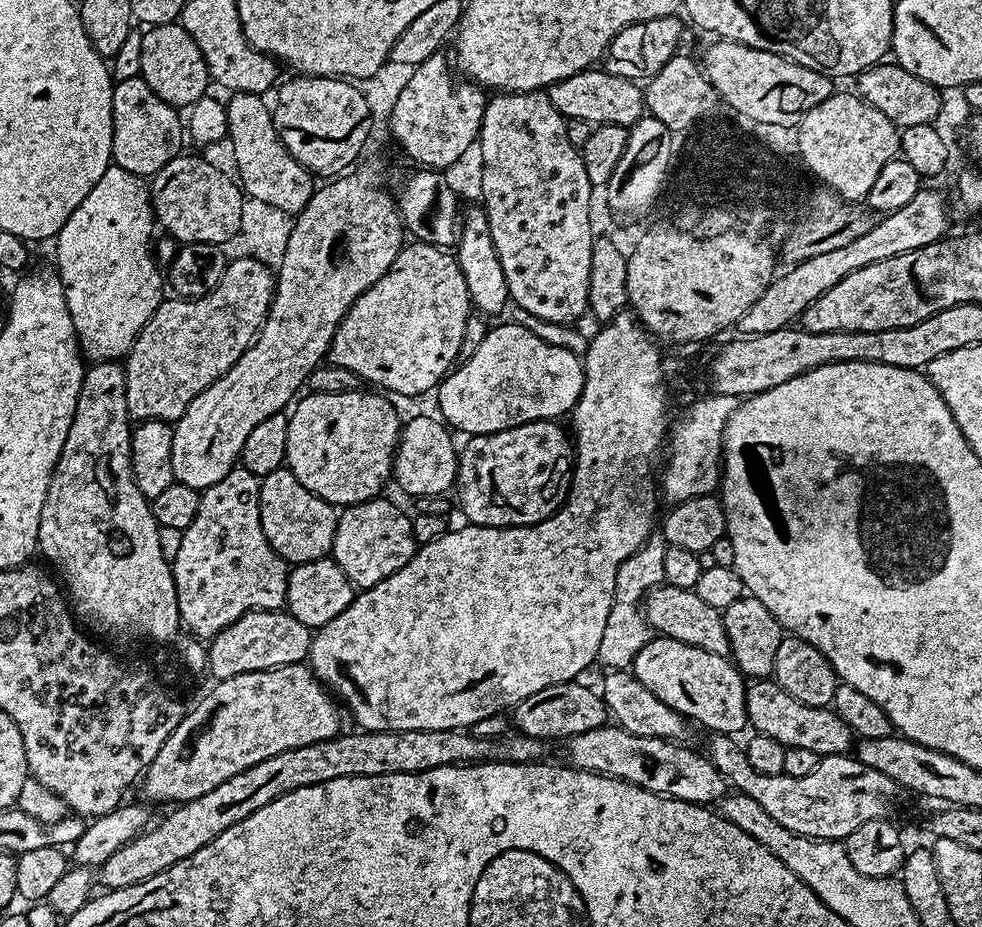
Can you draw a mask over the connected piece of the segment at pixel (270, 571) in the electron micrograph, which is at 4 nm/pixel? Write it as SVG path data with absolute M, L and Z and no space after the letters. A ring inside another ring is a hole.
M243 466L232 468L226 478L222 478L222 482L203 489L198 518L194 518L194 522L190 522L190 526L179 533L180 545L176 548L176 557L173 555L170 563L180 623L201 641L211 641L212 637L226 630L226 626L238 622L242 614L258 610L275 612L285 607L290 568L270 546L270 542L266 542L266 534L262 534L260 482L261 477L250 474L250 470Z

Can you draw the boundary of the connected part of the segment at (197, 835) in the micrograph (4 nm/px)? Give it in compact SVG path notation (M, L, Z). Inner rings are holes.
M459 728L401 732L355 731L345 731L333 740L314 742L310 746L274 754L274 758L266 758L266 762L258 762L258 766L250 766L250 770L242 770L242 774L226 778L226 782L222 782L222 786L214 786L210 794L175 805L169 811L172 813L161 824L153 823L133 840L126 842L122 850L114 850L114 854L106 858L106 862L98 870L99 883L101 880L105 884L103 887L111 890L134 886L154 878L154 874L190 858L190 854L214 842L218 834L230 832L232 826L242 822L242 818L250 818L254 810L262 810L262 806L274 802L274 798L282 798L282 794L290 794L306 786L318 786L334 778L410 774L451 764L463 766L488 761L534 764L545 759L545 741L519 734L507 734L487 740L478 738L470 730Z

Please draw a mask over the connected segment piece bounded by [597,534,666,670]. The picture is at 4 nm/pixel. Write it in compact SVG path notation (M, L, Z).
M653 534L647 542L622 566L618 566L618 578L616 579L616 593L610 606L610 618L606 618L605 633L599 647L597 663L606 666L608 670L627 669L638 650L652 639L652 631L647 620L644 619L642 601L654 588L659 588L664 583L662 574L662 558L666 545L663 535Z

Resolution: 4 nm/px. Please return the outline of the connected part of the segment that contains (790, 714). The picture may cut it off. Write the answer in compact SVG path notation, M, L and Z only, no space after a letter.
M756 678L746 688L746 714L753 733L774 738L785 748L802 746L802 750L814 750L819 756L839 756L847 753L854 744L854 733L831 707L815 708L790 698L786 690L772 678Z

